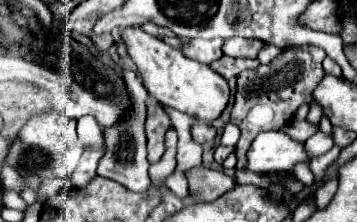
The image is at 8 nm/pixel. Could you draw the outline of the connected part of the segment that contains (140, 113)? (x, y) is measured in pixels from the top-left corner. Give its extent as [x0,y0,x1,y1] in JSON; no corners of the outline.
[98,70,152,192]

